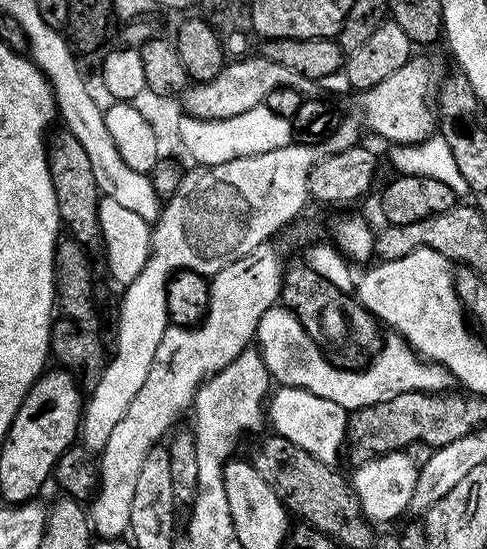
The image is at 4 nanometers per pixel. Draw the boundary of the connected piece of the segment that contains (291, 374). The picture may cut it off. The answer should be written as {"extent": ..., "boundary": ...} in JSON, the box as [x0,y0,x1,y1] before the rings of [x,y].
{"extent":[255,304,455,412],"boundary":[[[282,304],[261,314],[261,322],[255,335],[258,350],[276,383],[301,388],[315,396],[330,397],[337,394],[339,404],[348,412],[387,402],[405,393],[443,394],[450,391],[450,387],[455,384],[454,376],[447,368],[423,360],[399,333],[388,333],[380,345],[378,354],[372,357],[370,364],[365,367],[350,369],[337,364],[335,366],[325,358],[322,347],[301,326],[300,320]]]}

